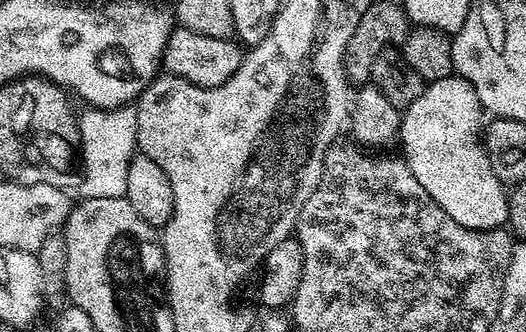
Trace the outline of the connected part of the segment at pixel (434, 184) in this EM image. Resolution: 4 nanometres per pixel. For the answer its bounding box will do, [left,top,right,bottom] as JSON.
[398,75,508,229]

